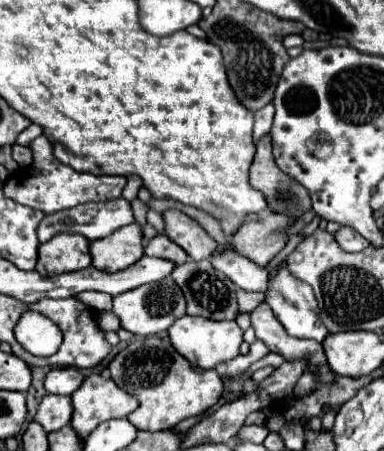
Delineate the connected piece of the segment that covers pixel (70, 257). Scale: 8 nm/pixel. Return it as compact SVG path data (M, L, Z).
M55 234L49 242L39 246L39 260L35 270L43 276L75 272L91 264L89 240L77 234Z

